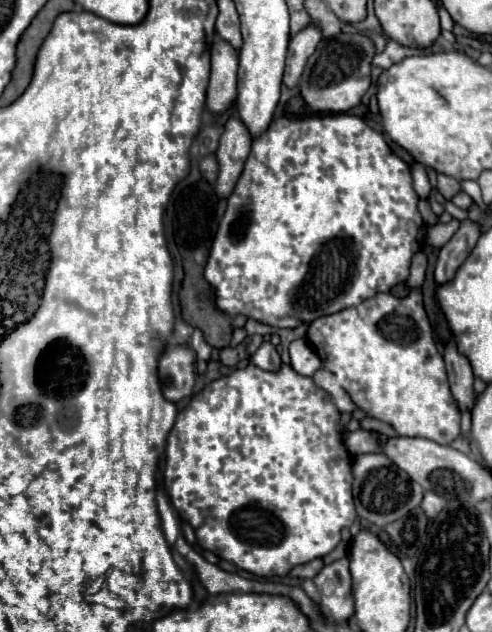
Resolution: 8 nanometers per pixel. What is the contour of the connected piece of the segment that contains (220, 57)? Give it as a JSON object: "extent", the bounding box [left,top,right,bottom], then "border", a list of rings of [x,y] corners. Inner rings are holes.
{"extent":[206,37,238,113],"border":[[[216,37],[210,47],[212,71],[206,91],[206,107],[214,113],[224,113],[236,99],[238,51],[224,39]]]}

